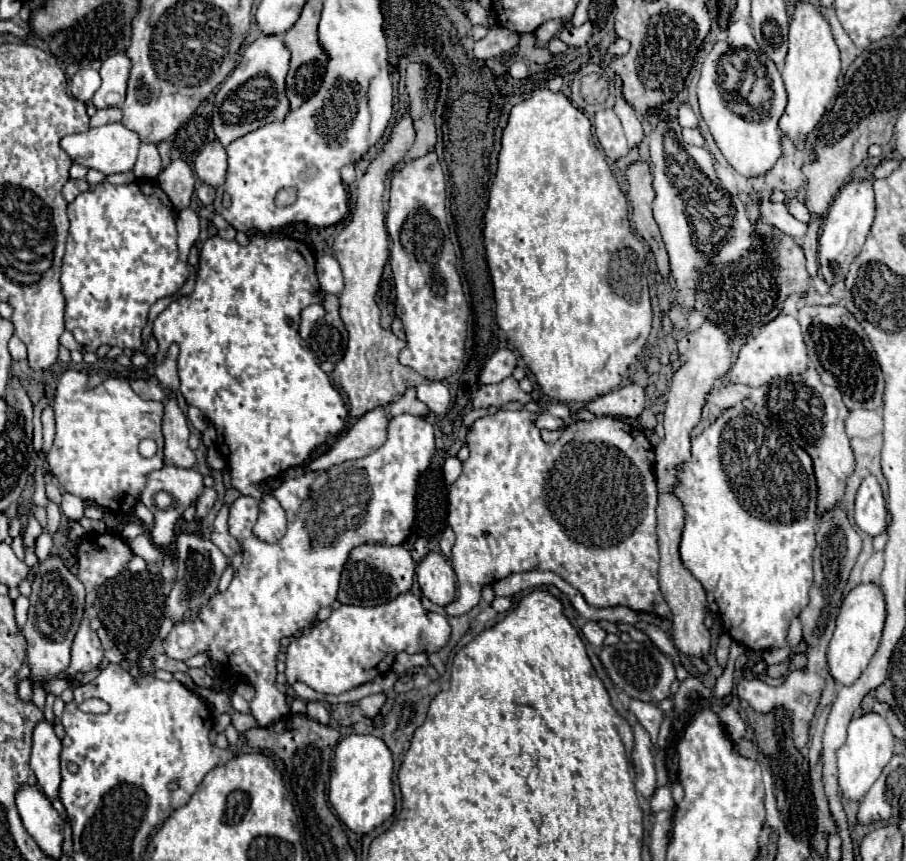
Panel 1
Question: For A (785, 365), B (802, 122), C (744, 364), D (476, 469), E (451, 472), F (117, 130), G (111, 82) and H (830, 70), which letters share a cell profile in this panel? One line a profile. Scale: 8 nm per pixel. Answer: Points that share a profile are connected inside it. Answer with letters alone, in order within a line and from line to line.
A C
B H
D
E
F
G

